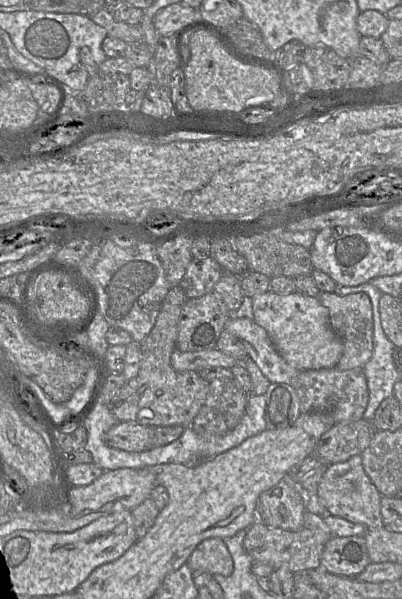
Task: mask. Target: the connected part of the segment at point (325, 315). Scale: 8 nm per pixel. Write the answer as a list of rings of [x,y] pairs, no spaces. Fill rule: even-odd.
[[[271,291],[253,300],[254,321],[263,327],[277,352],[298,371],[334,368],[343,353],[343,343],[333,330],[328,309],[318,298],[297,291],[279,295]]]

